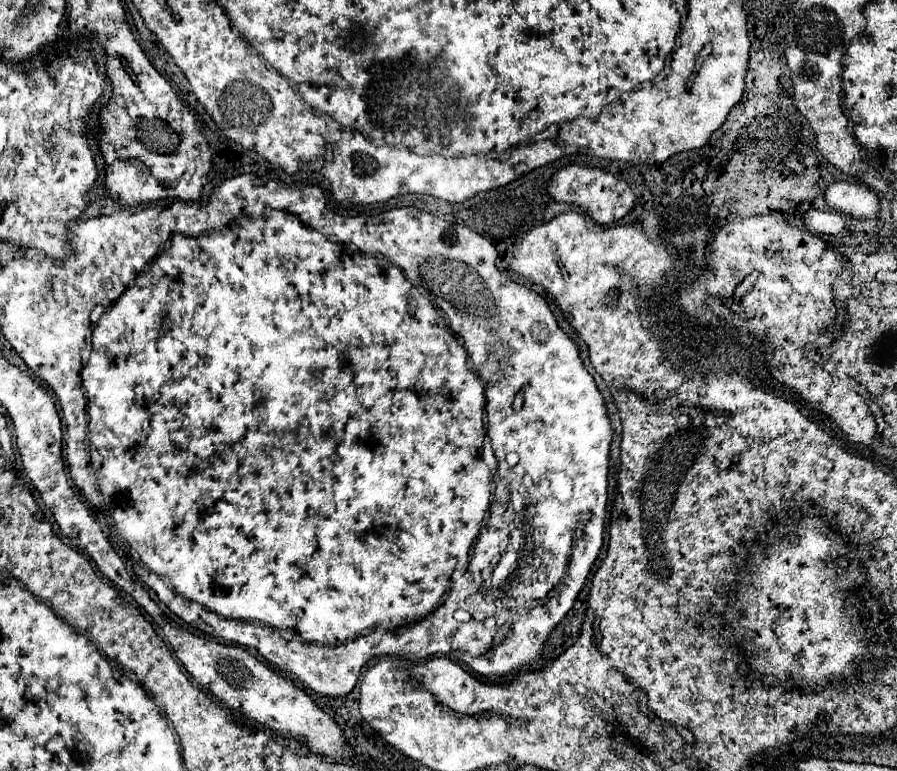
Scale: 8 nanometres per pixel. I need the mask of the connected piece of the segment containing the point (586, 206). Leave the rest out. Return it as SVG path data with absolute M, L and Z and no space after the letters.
M578 164L566 166L560 172L556 172L550 180L548 192L554 196L556 202L568 202L568 204L580 206L598 224L612 224L612 222L624 218L626 214L632 212L634 202L636 202L636 194L622 178L618 178L610 172L604 172L604 170L598 170L598 168L586 168L586 166L578 166Z

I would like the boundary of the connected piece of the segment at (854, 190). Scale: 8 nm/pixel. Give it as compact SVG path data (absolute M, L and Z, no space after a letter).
M838 180L826 188L826 202L842 212L850 214L852 218L874 218L878 212L878 196L874 190L860 182Z

